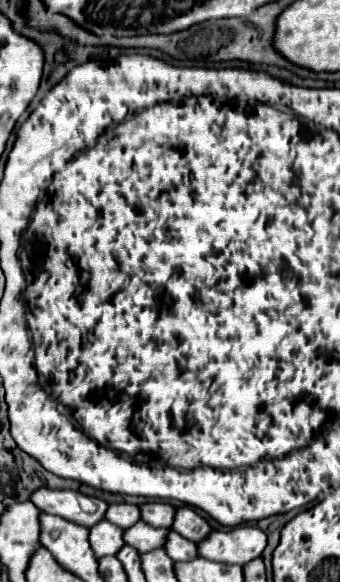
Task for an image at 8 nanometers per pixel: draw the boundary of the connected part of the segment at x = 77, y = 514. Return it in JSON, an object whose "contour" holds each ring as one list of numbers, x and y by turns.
{"contour":[[40,488,32,494,32,502,42,512,56,514,56,516,62,516,64,520,74,522,74,524,82,524,86,528,92,528,94,524,98,524,104,518,108,504,104,500,94,500,98,504,98,510,94,514,86,514,78,504,78,496,80,496,80,492,74,492,74,490]]}

